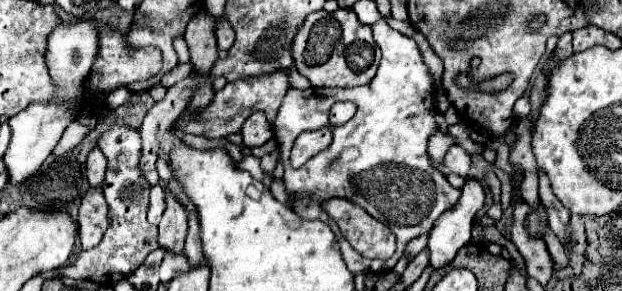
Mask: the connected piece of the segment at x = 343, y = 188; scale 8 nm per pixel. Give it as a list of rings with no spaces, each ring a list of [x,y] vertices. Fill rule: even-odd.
[[[383,19],[373,25],[373,37],[381,47],[383,57],[377,75],[369,85],[357,89],[289,89],[279,115],[273,121],[275,141],[281,149],[281,163],[285,167],[283,181],[287,191],[299,197],[295,203],[295,213],[299,217],[309,221],[325,217],[325,211],[321,211],[319,205],[309,205],[309,199],[319,203],[327,197],[343,197],[369,211],[371,217],[389,225],[395,233],[397,249],[387,261],[357,257],[347,241],[339,241],[343,247],[343,259],[353,273],[391,271],[405,245],[413,237],[431,229],[437,217],[451,209],[461,197],[445,175],[433,167],[427,153],[429,137],[439,129],[435,121],[435,83],[415,39],[391,29]],[[337,101],[355,103],[357,113],[347,121],[347,125],[333,127],[333,141],[325,151],[311,157],[301,169],[291,169],[289,153],[297,135],[301,131],[327,127],[329,109]]]

